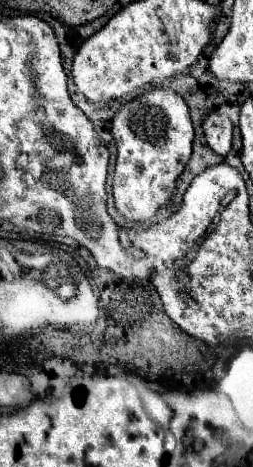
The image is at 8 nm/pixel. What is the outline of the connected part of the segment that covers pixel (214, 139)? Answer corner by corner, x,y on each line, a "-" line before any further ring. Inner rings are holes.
216,113
204,119
204,137
210,149
218,155
226,155
232,149
232,121
228,117
218,117

